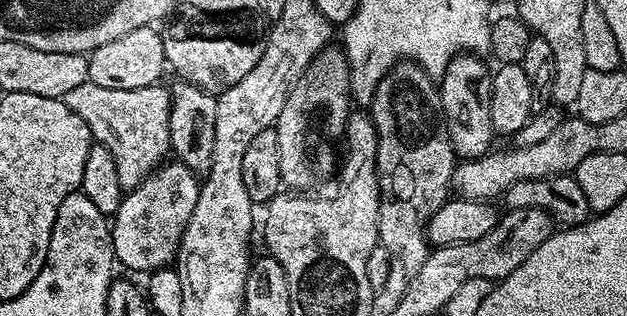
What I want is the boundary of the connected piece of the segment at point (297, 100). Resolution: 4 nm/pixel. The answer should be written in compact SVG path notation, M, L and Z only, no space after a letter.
M330 44L314 56L311 64L289 89L283 112L279 112L275 123L279 136L281 180L293 192L312 191L312 186L319 185L335 170L335 159L345 132L345 121L351 113L349 60L344 49L337 47L336 50L335 46Z

